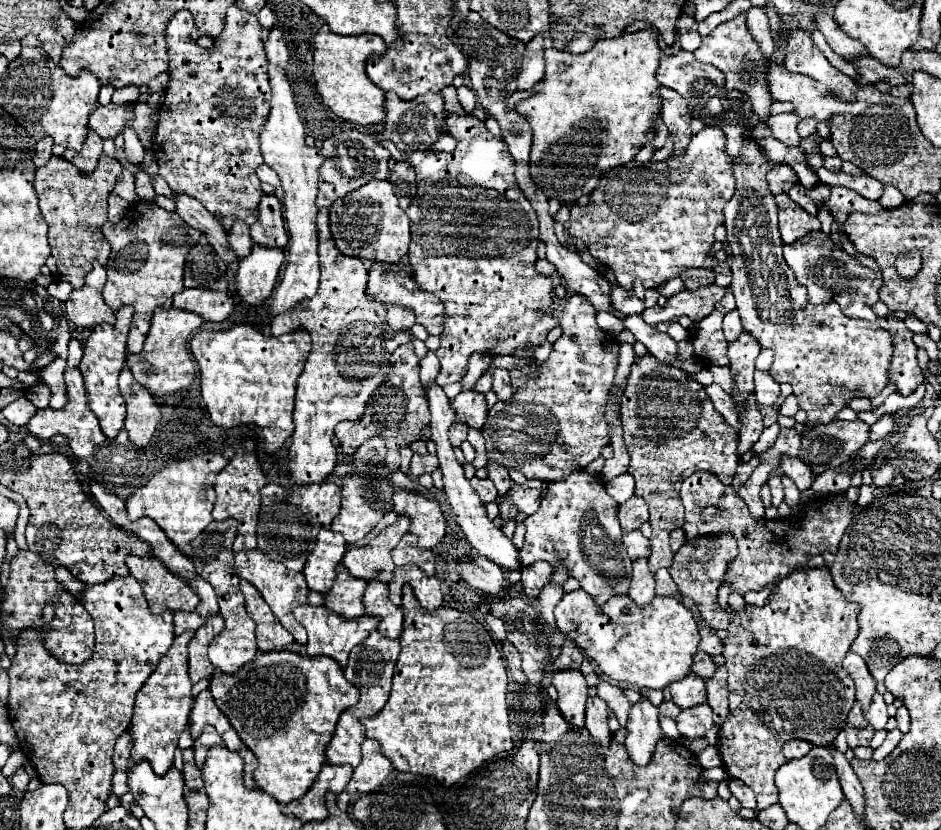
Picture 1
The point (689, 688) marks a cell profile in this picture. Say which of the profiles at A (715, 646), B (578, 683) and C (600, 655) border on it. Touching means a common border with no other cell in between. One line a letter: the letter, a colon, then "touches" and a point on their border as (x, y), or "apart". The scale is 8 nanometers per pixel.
A: apart
B: apart
C: touches (679, 679)

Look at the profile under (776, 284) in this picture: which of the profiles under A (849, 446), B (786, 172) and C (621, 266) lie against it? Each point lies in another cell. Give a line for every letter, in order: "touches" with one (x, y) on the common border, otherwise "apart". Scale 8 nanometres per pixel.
A: touches (827, 422)
B: touches (769, 186)
C: touches (727, 202)

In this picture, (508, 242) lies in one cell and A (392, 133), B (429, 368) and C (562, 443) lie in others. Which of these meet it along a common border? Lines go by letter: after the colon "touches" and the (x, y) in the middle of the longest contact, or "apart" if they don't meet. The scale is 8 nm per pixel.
A: touches (449, 133)
B: touches (439, 365)
C: touches (558, 319)

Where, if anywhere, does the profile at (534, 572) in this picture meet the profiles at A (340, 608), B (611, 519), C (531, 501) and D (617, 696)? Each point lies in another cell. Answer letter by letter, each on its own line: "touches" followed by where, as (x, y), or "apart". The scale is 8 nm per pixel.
A: apart
B: touches (538, 561)
C: apart
D: apart

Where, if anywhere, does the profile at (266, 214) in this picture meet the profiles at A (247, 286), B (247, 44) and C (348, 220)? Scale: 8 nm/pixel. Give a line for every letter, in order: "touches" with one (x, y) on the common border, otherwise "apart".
A: touches (269, 247)
B: touches (258, 211)
C: apart

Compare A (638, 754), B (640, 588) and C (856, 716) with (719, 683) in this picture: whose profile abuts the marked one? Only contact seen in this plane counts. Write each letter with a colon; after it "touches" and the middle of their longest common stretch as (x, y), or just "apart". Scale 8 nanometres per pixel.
A: apart
B: apart
C: apart

